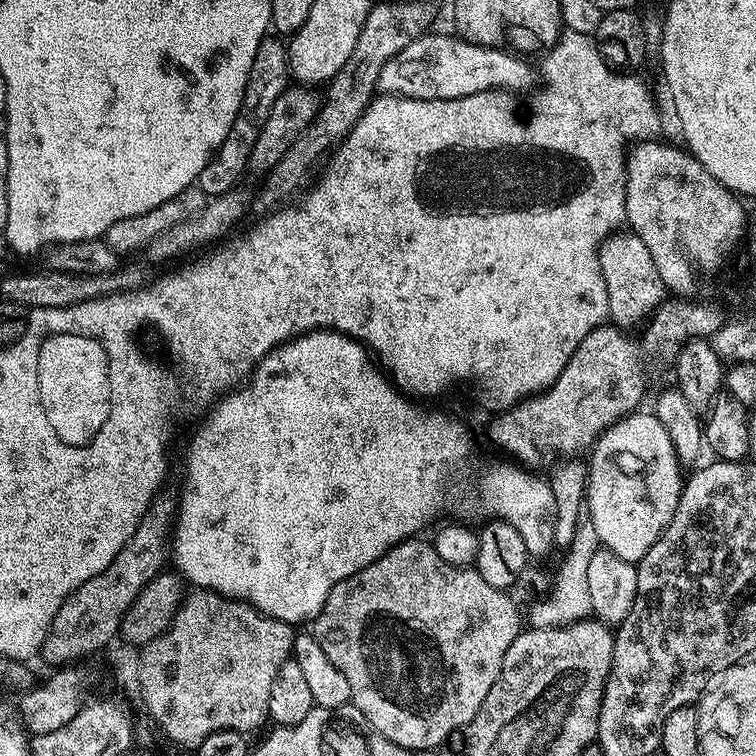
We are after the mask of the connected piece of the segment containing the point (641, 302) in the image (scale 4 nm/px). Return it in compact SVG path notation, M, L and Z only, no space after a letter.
M631 230L613 231L600 241L600 269L606 282L609 317L617 325L636 324L645 321L666 299L666 285L646 250L646 242L638 238Z

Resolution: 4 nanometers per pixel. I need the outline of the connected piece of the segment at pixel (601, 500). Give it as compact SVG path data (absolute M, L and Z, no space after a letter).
M637 410L625 420L620 420L600 436L590 450L588 464L588 491L586 493L586 511L594 522L594 530L598 530L598 538L603 547L610 549L618 558L626 558L626 562L636 564L658 542L658 538L666 530L668 523L674 518L674 510L678 510L680 490L682 487L682 461L676 454L676 447L670 442L670 434L662 426L662 422L651 411Z

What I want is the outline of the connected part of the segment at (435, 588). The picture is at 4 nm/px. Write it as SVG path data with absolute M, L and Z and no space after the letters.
M409 538L401 544L394 545L389 552L382 554L382 558L358 570L358 574L338 582L334 590L330 590L316 619L311 621L310 634L330 657L330 662L334 662L338 670L342 670L346 683L350 685L351 707L362 710L366 722L370 722L373 730L385 736L390 742L424 754L427 753L427 748L436 748L439 744L441 747L450 733L466 726L466 722L470 722L470 718L478 714L482 702L486 702L486 694L490 694L490 686L494 686L502 670L502 658L506 658L506 650L510 650L510 642L514 642L514 638L518 638L518 634L522 631L522 612L521 609L520 612L516 609L515 602L508 597L509 593L505 589L490 586L490 582L486 582L486 578L482 578L482 574L476 571L475 567L459 568L442 562L442 558L438 558L431 543L427 539L420 539Z

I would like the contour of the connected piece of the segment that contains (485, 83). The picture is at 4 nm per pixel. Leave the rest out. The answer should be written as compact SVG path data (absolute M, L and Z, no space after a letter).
M425 34L410 42L386 66L380 75L379 91L389 96L405 96L415 100L453 100L479 92L521 94L538 80L538 72L527 59L502 48L484 48L471 44L459 35Z

